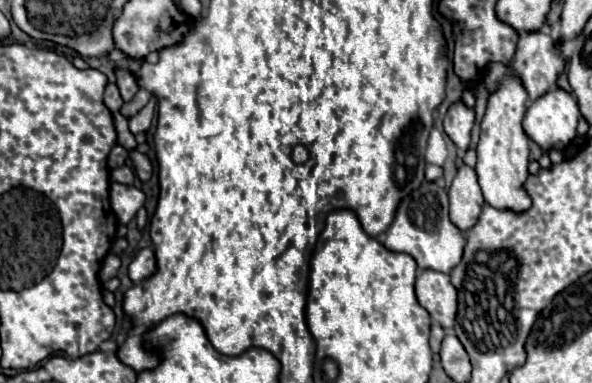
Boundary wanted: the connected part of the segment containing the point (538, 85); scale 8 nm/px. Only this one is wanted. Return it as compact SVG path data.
M528 31L518 41L512 71L520 77L532 101L532 97L540 97L540 93L556 87L564 65L558 41L554 41L546 31Z

